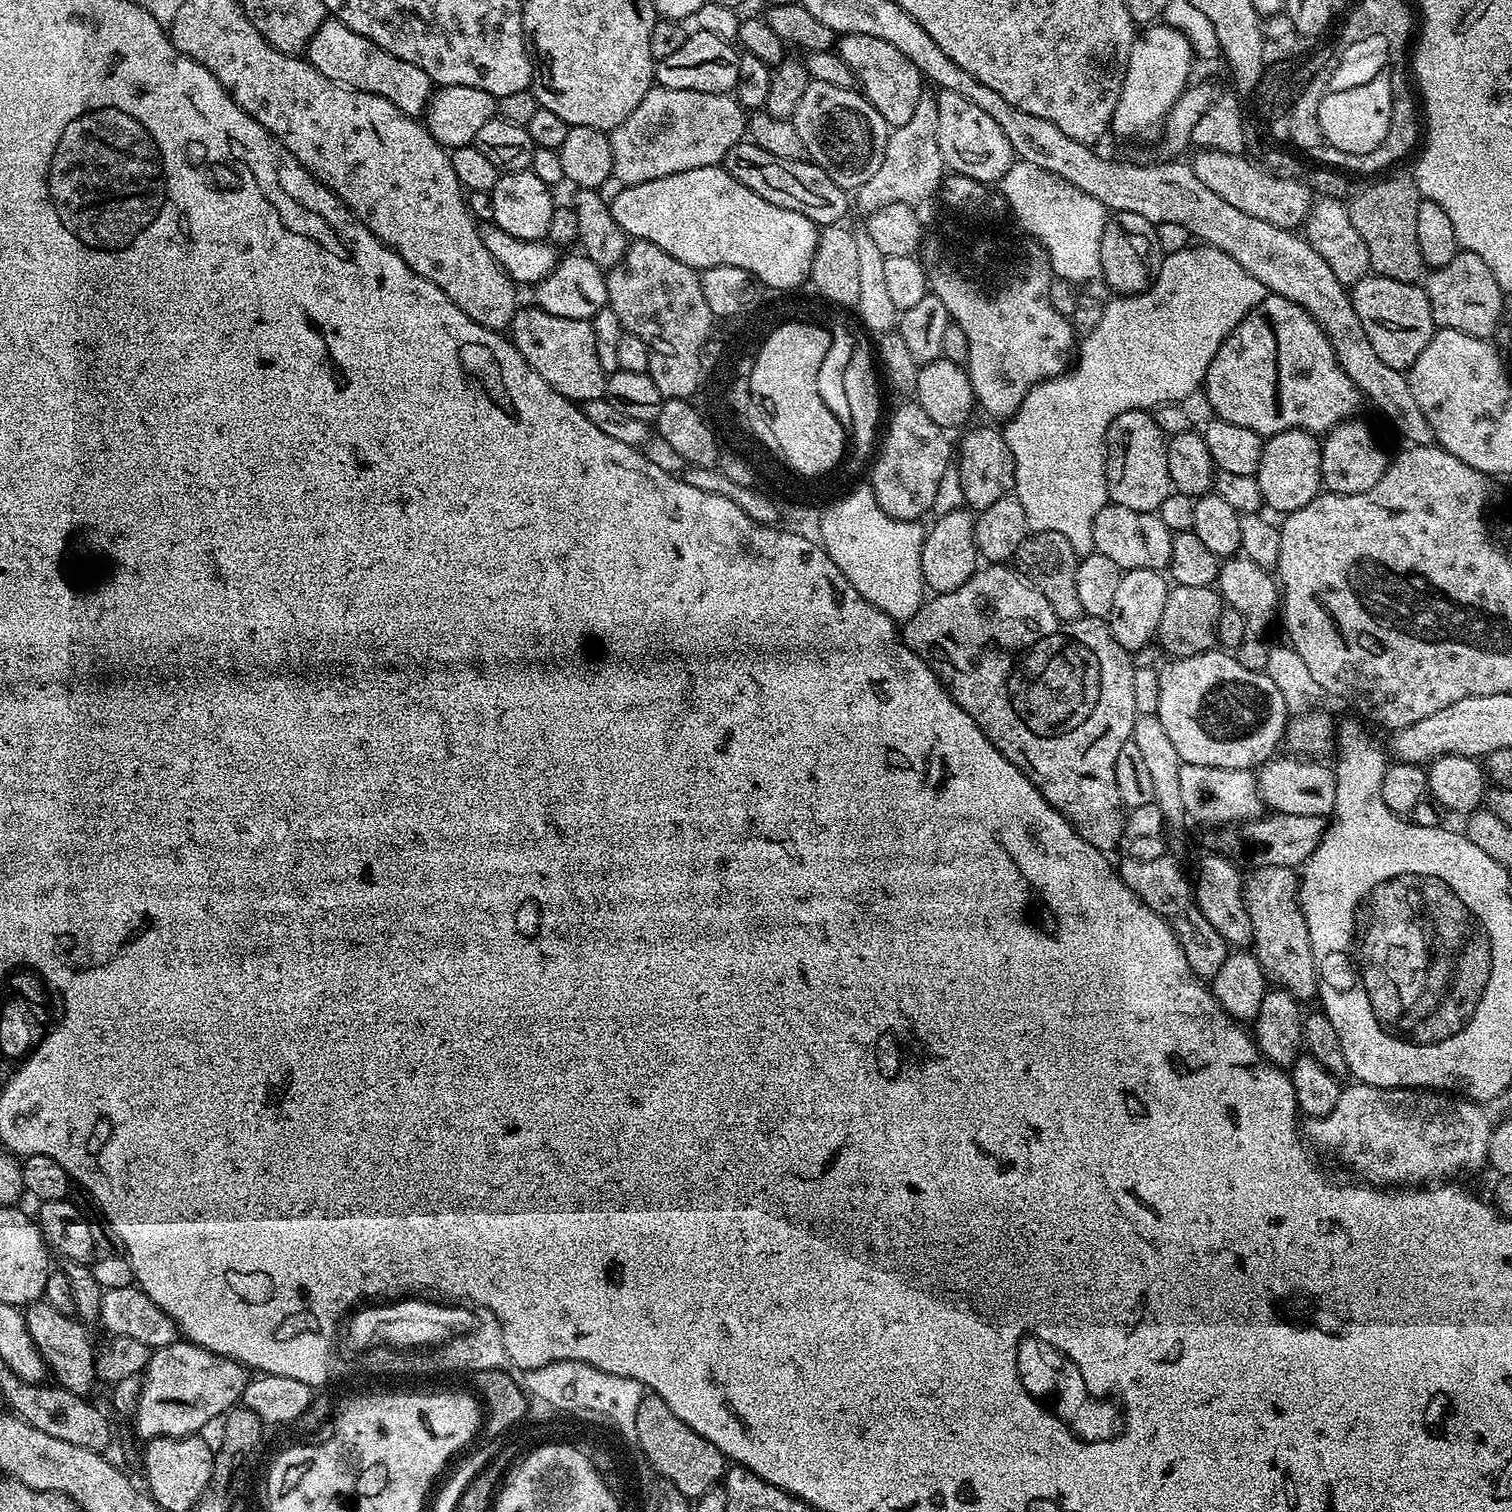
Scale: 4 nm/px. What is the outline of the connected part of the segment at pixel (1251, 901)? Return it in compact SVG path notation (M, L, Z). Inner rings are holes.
M1256 866L1252 870L1242 880L1252 927L1251 951L1273 985L1286 989L1294 999L1307 1002L1317 995L1318 977L1306 918L1300 908L1297 873L1286 866Z

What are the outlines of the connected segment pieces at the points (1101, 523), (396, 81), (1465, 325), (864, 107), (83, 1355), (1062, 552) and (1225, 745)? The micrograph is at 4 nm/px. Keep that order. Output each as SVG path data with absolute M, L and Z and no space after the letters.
M1109 502L1102 510L1098 510L1098 514L1094 514L1092 533L1095 551L1110 558L1110 562L1117 564L1121 570L1159 572L1167 569L1170 562L1170 546L1174 534L1155 512L1139 512Z
M328 18L328 21L313 34L312 40L310 36L306 44L306 59L334 82L386 98L403 116L423 117L428 101L432 99L434 85L426 70L410 62L402 62L402 58L382 50L382 46L370 42L370 38L354 34L350 26L335 18Z
M1455 256L1446 262L1446 266L1433 268L1427 273L1426 291L1432 307L1432 321L1437 329L1449 328L1462 334L1491 337L1492 331L1497 331L1501 324L1496 320L1499 311L1499 292L1493 284L1492 276L1484 264L1476 256Z
M809 79L790 119L802 140L807 159L817 164L840 188L860 188L870 182L878 166L882 166L890 126L859 91Z
M45 1302L27 1305L24 1317L26 1318L26 1330L30 1330L30 1338L34 1338L34 1346L38 1346L38 1354L42 1354L51 1379L59 1387L87 1397L88 1391L94 1386L97 1387L98 1384L97 1353L94 1348L92 1352L92 1340L88 1337L89 1329L80 1320L59 1313L54 1306Z
M1036 530L1025 536L1014 557L1015 571L1028 581L1043 603L1051 606L1059 620L1078 620L1082 616L1082 602L1078 602L1076 582L1077 563L1074 546L1070 546L1062 534L1047 530Z
M1224 650L1181 656L1168 663L1172 664L1159 669L1156 717L1166 729L1170 742L1174 742L1174 750L1178 750L1183 763L1256 770L1277 755L1276 747L1285 739L1290 713L1282 693L1278 686L1274 686L1267 672L1246 670L1246 666L1241 666L1235 655Z

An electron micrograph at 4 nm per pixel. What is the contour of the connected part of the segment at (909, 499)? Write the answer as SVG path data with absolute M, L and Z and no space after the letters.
M915 402L898 405L893 410L892 417L889 420L887 417L886 428L887 424L888 433L885 436L883 433L882 443L871 465L872 494L876 499L876 505L887 516L899 520L920 520L932 512L938 482L941 481L948 464L953 463L953 441L951 444L948 441L949 433L939 428L930 418L930 414L926 414L926 410L922 410L922 406Z

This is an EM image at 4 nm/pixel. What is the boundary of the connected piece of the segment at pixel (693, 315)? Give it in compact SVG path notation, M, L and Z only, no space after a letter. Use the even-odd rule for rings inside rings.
M632 240L621 260L607 269L606 279L608 307L614 310L614 314L618 314L624 331L638 334L638 338L642 338L642 342L646 342L649 348L660 348L659 353L668 352L668 356L684 360L684 356L692 356L692 352L697 352L702 343L709 342L714 317L702 295L700 272L678 262L678 258L666 254L666 250L645 240Z

